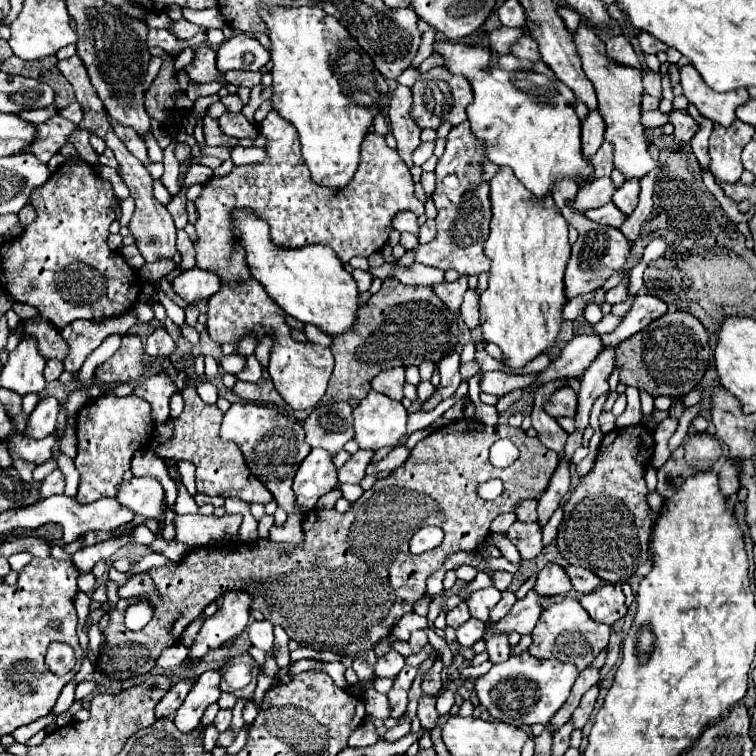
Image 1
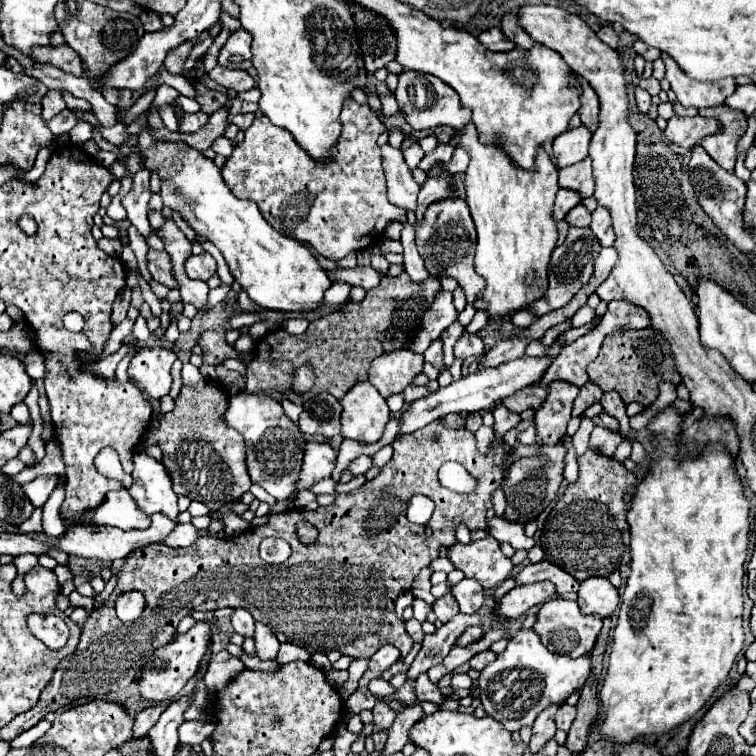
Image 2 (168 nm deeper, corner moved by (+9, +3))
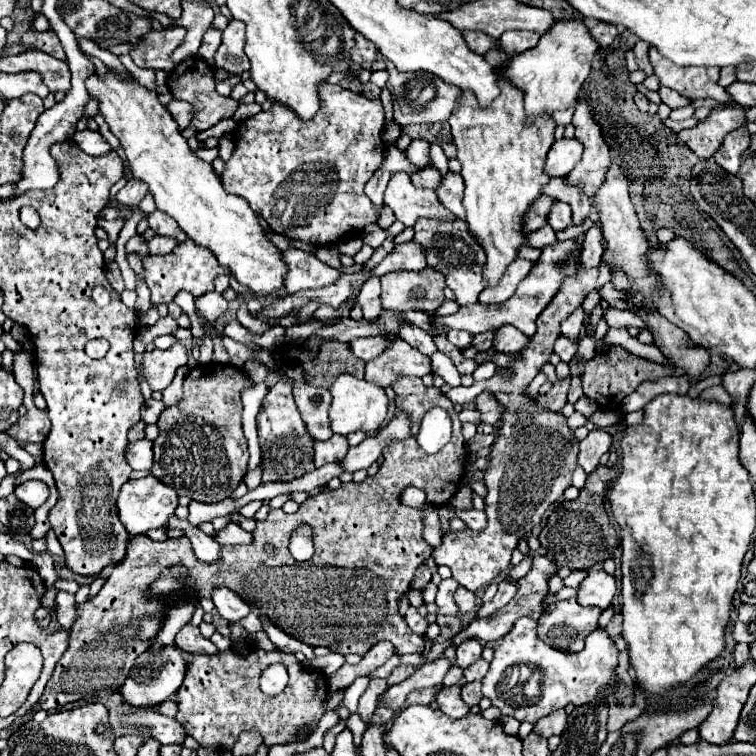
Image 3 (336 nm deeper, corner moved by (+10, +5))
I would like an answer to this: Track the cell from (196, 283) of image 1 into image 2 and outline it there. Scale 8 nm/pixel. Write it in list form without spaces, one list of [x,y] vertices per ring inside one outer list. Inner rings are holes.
[[[200,253],[200,255],[190,255],[184,263],[186,275],[190,279],[200,279],[208,281],[216,273],[216,261],[210,253]]]

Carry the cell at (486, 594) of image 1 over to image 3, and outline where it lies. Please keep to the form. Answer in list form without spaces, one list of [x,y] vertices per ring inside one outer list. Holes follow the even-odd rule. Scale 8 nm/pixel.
[[[459,587],[455,591],[455,603],[459,607],[461,613],[469,613],[469,611],[475,611],[475,593],[471,593],[469,589],[465,587]]]

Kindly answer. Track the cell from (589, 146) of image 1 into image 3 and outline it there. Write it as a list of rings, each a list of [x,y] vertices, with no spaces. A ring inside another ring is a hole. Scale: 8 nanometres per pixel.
[[[559,139],[553,143],[553,147],[547,153],[547,163],[545,163],[545,171],[551,177],[561,177],[567,175],[575,163],[581,159],[583,155],[583,147],[577,139]]]

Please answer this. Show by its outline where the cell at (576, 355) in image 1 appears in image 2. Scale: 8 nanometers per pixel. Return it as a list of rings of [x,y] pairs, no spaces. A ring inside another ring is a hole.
[[[520,357],[520,359],[514,359],[514,361],[506,361],[506,363],[498,365],[498,367],[478,369],[476,373],[460,377],[452,385],[440,387],[438,391],[434,391],[430,397],[412,401],[410,407],[400,415],[398,435],[410,435],[410,433],[426,427],[430,421],[440,419],[440,417],[444,417],[448,413],[478,413],[478,411],[488,411],[500,399],[516,393],[518,389],[526,387],[530,383],[538,383],[540,377],[544,375],[544,371],[548,369],[550,361],[552,359],[548,359],[548,357]]]

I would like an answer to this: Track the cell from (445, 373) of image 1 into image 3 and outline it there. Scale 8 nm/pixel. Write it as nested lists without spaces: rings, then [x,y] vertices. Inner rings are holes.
[[[403,325],[403,327],[399,329],[399,335],[401,335],[403,341],[409,341],[413,347],[417,347],[417,349],[419,349],[423,355],[427,355],[427,357],[431,357],[431,355],[437,351],[437,347],[435,347],[431,335],[425,333],[425,331],[419,329],[419,327]]]

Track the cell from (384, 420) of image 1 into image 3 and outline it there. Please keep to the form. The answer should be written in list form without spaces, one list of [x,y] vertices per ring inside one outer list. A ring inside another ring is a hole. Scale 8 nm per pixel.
[[[345,373],[345,375],[339,375],[339,379],[333,383],[331,395],[333,395],[333,403],[329,407],[329,419],[331,419],[333,433],[337,433],[337,435],[349,435],[355,431],[373,433],[373,431],[379,431],[381,425],[385,423],[389,399],[387,399],[385,391],[375,387],[373,383]]]

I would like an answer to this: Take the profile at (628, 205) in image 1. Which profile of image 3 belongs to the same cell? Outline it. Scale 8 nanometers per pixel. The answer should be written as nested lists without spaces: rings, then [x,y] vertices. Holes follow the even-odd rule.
[[[593,223],[589,231],[585,231],[583,253],[581,253],[581,267],[599,267],[603,255],[601,247],[601,227]]]

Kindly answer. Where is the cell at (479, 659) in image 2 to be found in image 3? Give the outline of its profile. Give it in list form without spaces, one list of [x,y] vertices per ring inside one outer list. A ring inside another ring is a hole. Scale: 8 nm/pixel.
[[[481,657],[481,659],[477,659],[477,663],[473,663],[473,665],[469,665],[469,667],[465,669],[465,679],[467,679],[467,681],[483,679],[485,673],[487,673],[487,669],[489,669],[489,663]]]

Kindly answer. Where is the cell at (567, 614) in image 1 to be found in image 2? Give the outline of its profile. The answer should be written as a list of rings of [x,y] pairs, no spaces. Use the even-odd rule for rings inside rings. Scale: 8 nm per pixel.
[[[552,599],[544,603],[538,611],[538,621],[534,625],[534,631],[540,635],[542,643],[552,653],[568,655],[568,657],[580,657],[584,653],[590,653],[600,629],[602,629],[602,617],[584,615],[580,613],[576,601],[566,601],[566,599]]]

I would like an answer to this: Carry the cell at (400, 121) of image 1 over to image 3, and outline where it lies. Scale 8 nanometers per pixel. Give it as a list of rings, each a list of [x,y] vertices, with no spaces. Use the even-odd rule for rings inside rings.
[[[395,173],[385,189],[385,205],[393,209],[395,217],[405,225],[413,227],[419,219],[453,219],[453,213],[449,213],[439,201],[433,189],[419,189],[411,183],[411,177],[407,173]]]

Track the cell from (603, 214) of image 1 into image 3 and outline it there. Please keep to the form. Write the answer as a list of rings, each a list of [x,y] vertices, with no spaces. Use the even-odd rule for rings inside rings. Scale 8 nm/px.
[[[557,201],[553,205],[553,211],[549,213],[549,225],[555,229],[555,231],[563,231],[565,227],[571,225],[571,207],[567,203],[561,203]]]

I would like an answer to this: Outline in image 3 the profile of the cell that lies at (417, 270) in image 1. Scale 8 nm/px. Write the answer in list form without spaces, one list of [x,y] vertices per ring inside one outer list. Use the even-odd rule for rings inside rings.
[[[301,249],[285,251],[285,261],[289,265],[289,275],[285,279],[287,293],[297,293],[301,289],[317,289],[327,287],[329,283],[337,283],[343,271],[329,267],[327,263],[319,261],[315,255],[305,253]]]

